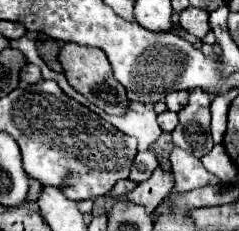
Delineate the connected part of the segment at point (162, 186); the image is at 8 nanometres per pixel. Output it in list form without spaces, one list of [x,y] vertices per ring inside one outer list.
[[[157,166],[151,178],[139,182],[137,188],[127,194],[127,198],[135,204],[141,202],[141,206],[145,206],[145,210],[151,214],[157,208],[157,204],[171,192],[171,188],[173,188],[173,172],[165,170],[163,166]]]

